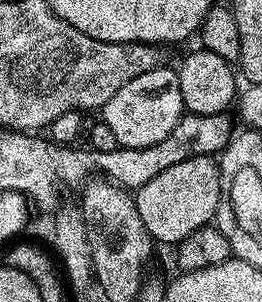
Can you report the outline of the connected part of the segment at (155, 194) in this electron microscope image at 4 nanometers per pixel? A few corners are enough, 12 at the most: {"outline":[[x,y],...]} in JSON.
{"outline":[[191,156],[135,192],[151,239],[176,244],[216,219],[221,168]]}

